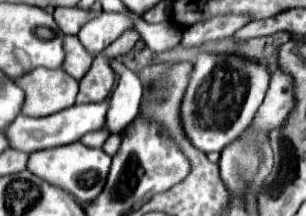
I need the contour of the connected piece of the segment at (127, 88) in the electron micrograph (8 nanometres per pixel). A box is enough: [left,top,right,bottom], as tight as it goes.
[106,60,144,134]

